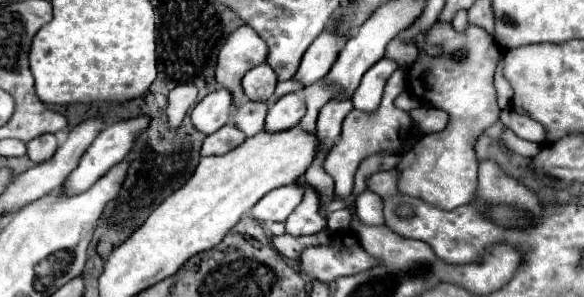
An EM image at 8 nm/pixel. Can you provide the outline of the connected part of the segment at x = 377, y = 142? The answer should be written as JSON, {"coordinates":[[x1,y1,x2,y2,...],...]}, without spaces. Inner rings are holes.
{"coordinates":[[402,68,396,69,385,85,378,111,366,113,354,109,350,111,350,115,346,115,342,122,342,135,338,143,332,147,330,155,326,155,326,173,334,179,336,197,344,199,352,193,354,173,358,171,364,159,376,153,400,153,406,147,408,133,412,137,412,117,406,111,396,109,394,100,406,89,407,80,407,71]]}

